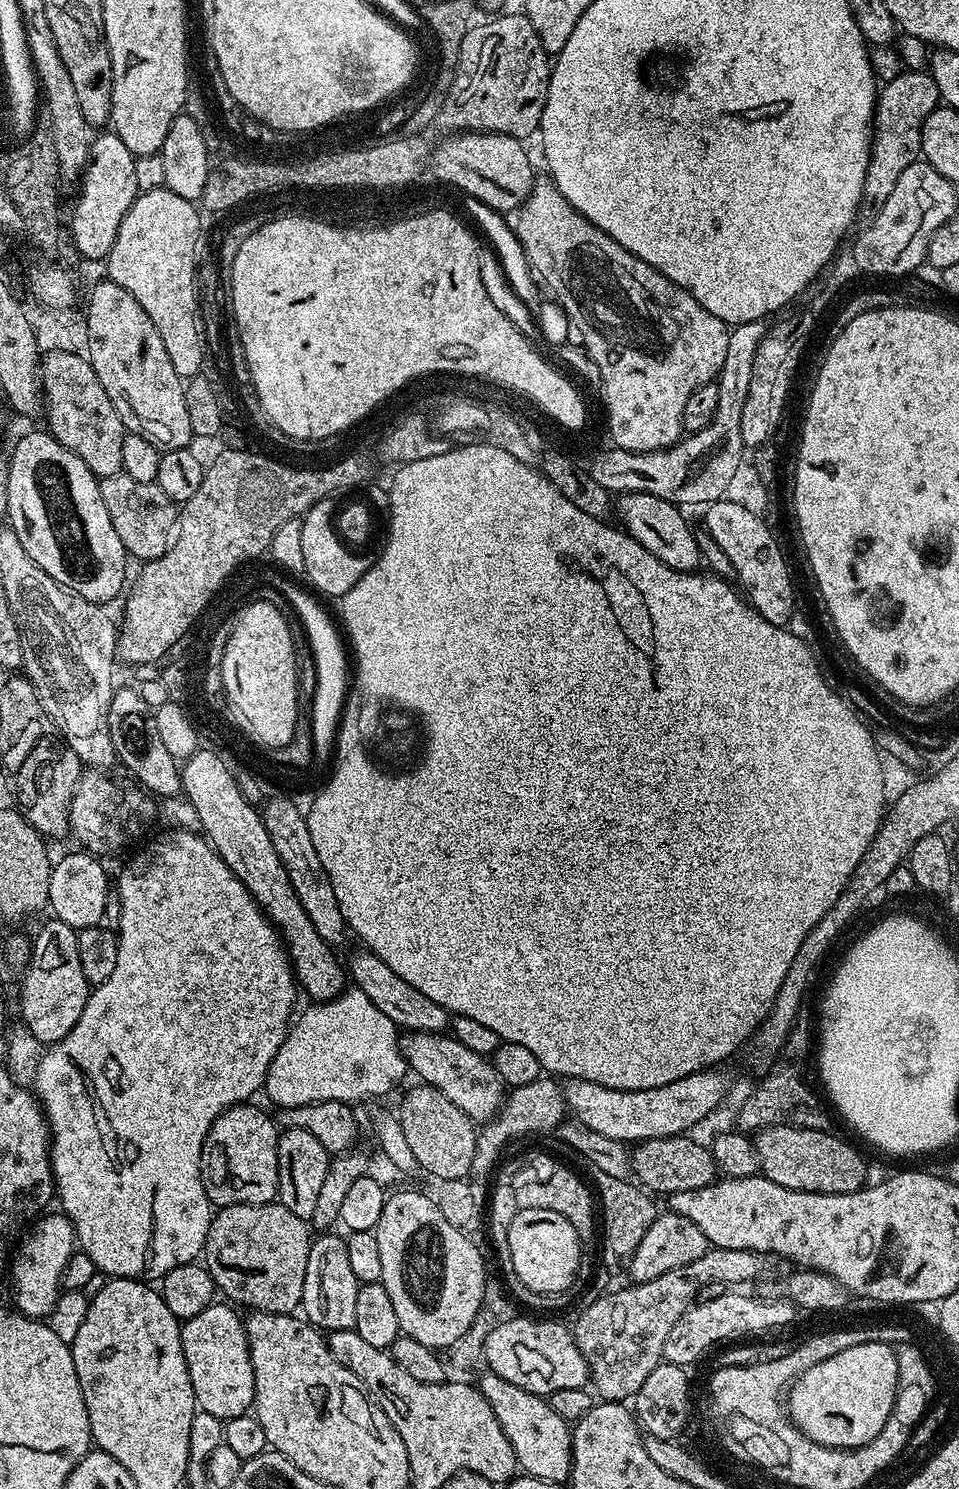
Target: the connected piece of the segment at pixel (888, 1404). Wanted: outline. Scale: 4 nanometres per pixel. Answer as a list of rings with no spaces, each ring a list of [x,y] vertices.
[[[872,1343],[851,1346],[834,1354],[834,1358],[826,1358],[810,1366],[810,1370],[797,1376],[796,1383],[786,1393],[786,1407],[792,1423],[802,1434],[806,1434],[806,1438],[827,1448],[857,1448],[866,1446],[872,1438],[878,1438],[882,1426],[886,1426],[886,1418],[890,1418],[896,1401],[897,1386],[898,1362],[893,1345]]]

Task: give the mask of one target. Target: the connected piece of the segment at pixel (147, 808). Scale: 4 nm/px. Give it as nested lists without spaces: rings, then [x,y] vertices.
[[[88,770],[77,783],[69,810],[69,833],[89,855],[105,858],[128,845],[142,835],[157,817],[158,806],[142,788],[128,786],[111,780],[108,774],[100,770]]]

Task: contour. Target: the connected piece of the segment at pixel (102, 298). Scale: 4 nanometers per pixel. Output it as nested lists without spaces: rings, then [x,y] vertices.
[[[107,278],[101,280],[88,296],[87,359],[94,374],[98,374],[98,382],[102,382],[102,390],[106,390],[106,398],[110,398],[114,410],[118,410],[118,418],[122,418],[128,432],[146,438],[146,442],[161,450],[189,447],[194,437],[186,410],[185,381],[174,374],[158,326],[150,322],[150,314],[138,306],[130,290],[122,290],[122,286]]]

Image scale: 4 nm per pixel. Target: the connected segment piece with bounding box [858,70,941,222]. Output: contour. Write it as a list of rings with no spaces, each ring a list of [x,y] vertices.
[[[902,71],[898,78],[894,78],[894,82],[884,84],[879,89],[872,134],[872,157],[866,166],[866,182],[862,182],[858,212],[861,221],[871,220],[875,212],[882,210],[886,198],[890,198],[890,190],[894,190],[906,166],[921,159],[922,122],[926,122],[926,118],[940,103],[938,86],[934,86],[934,78],[927,71]]]

